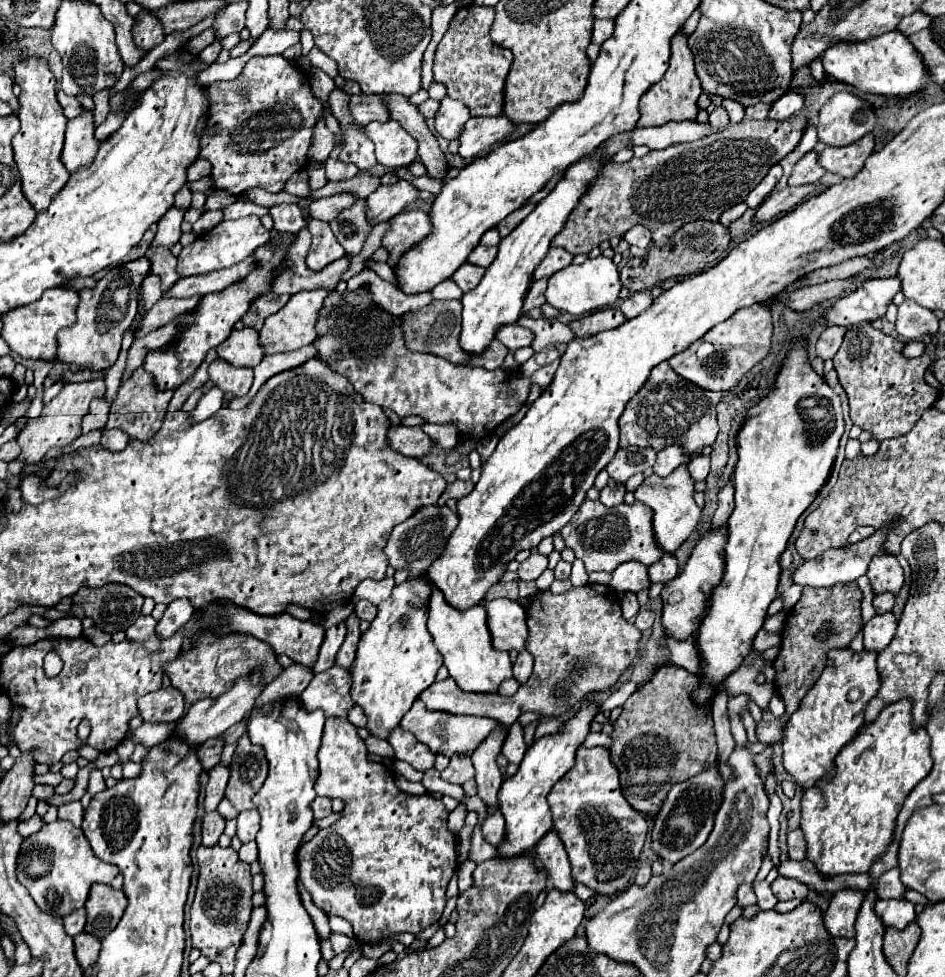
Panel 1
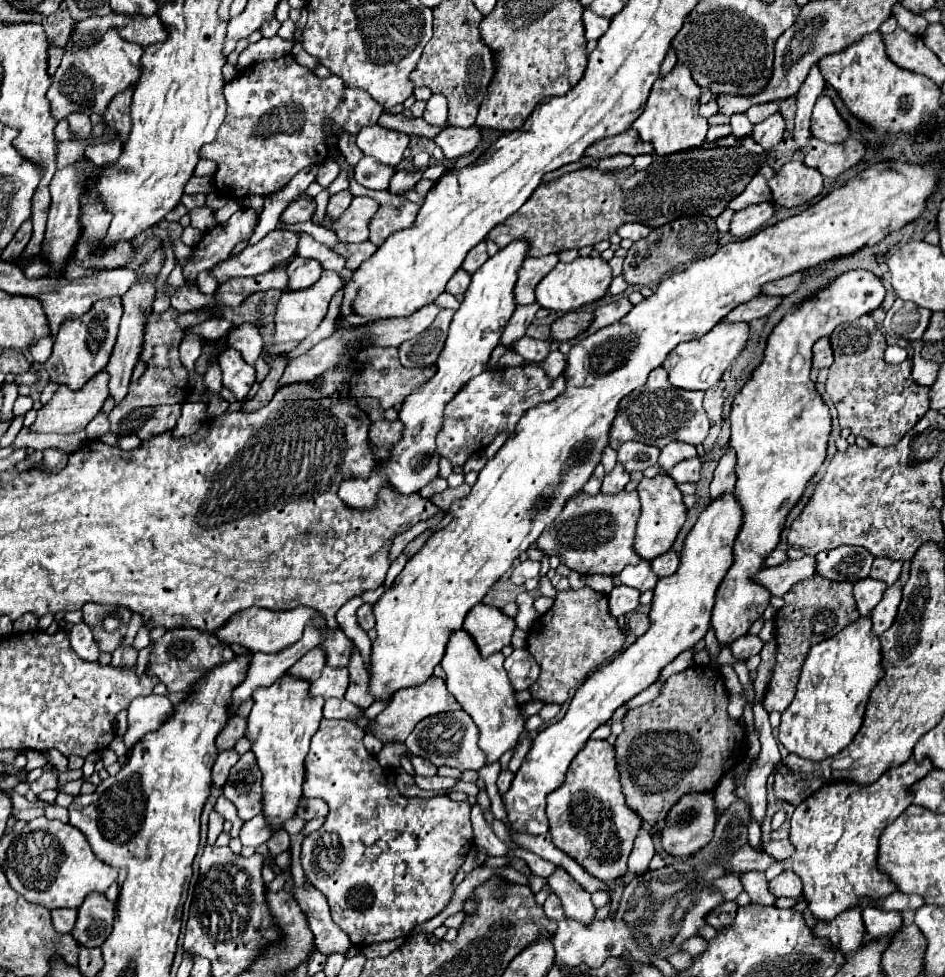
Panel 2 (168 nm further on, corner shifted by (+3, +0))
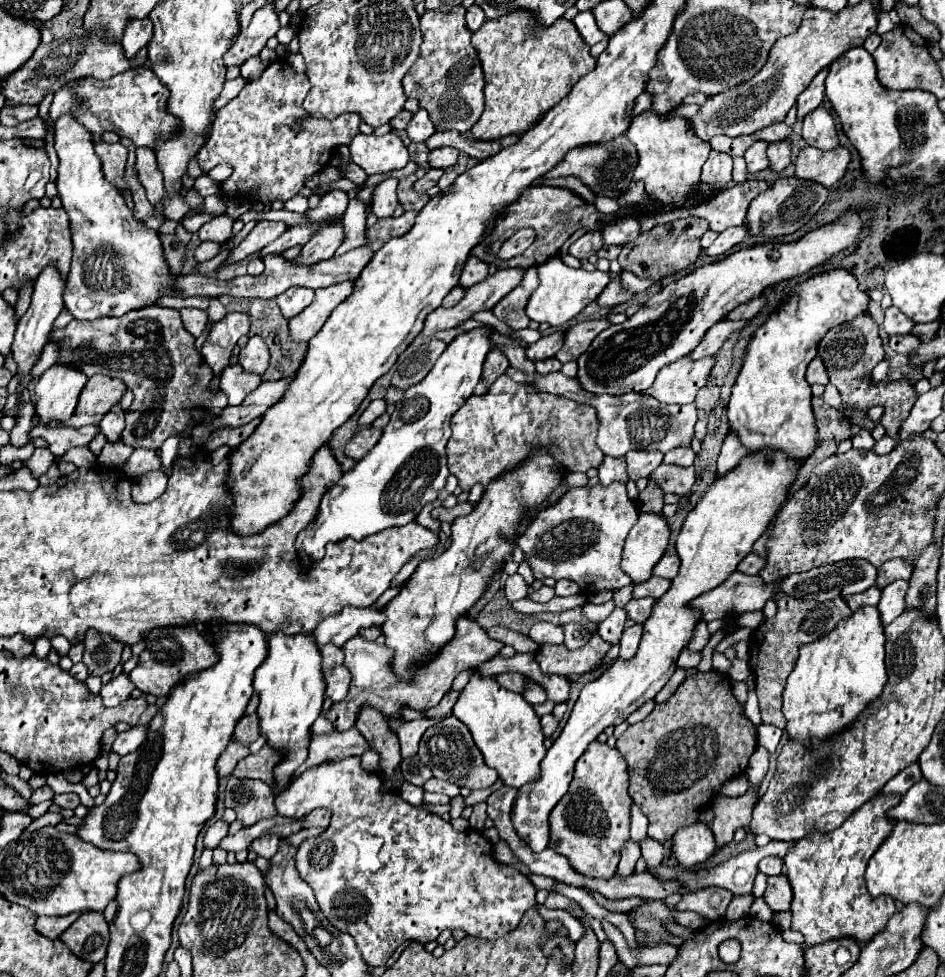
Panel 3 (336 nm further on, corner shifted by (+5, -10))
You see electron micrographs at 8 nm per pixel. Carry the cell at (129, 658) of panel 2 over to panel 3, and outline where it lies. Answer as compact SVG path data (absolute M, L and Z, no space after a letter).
M121 673L119 677L115 677L107 685L103 685L103 689L101 689L103 705L105 707L117 707L119 703L123 703L125 699L131 697L133 689L135 689L135 685L129 681L129 675Z

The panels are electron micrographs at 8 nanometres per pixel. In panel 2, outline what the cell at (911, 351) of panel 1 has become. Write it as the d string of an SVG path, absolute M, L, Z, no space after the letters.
M889 345L887 347L887 351L885 351L885 361L887 363L903 363L905 359L907 359L909 355L907 355L907 349L903 349L903 347L899 347L899 345Z

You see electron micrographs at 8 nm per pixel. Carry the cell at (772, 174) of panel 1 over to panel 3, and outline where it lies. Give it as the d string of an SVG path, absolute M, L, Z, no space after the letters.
M745 181L745 185L735 185L731 189L719 191L711 199L693 205L687 209L687 217L703 217L709 221L709 227L717 233L725 231L727 227L739 227L745 223L749 203L767 189L765 181Z

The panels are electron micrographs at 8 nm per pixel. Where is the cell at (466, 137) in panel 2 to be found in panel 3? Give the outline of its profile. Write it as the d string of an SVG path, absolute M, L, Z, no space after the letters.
M439 147L439 149L433 149L429 153L429 167L437 167L437 169L449 169L455 165L457 161L457 155L459 151L453 149L453 147Z

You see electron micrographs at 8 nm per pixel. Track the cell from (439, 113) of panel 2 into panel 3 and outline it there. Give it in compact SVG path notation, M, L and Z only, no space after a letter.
M419 109L419 111L413 115L413 119L409 121L405 133L407 133L407 137L409 137L411 141L415 141L415 143L427 141L427 139L435 133L435 127L433 127L427 111Z

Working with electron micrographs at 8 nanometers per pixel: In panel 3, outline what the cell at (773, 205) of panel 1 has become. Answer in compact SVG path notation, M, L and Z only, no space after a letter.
M729 227L727 231L723 231L705 251L705 255L709 257L721 257L727 255L727 251L731 247L735 247L739 241L743 241L747 237L747 227Z

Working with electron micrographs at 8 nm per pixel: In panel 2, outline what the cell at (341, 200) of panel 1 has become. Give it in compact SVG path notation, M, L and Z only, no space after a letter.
M297 199L281 213L281 219L285 223L303 223L303 221L309 221L313 217L313 213L315 213L313 199Z

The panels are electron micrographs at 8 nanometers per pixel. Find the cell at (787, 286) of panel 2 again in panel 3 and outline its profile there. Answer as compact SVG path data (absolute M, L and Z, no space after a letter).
M761 295L761 297L755 297L755 299L751 299L751 301L735 307L733 311L729 311L729 313L725 315L725 319L729 319L729 321L753 319L753 317L763 309L763 305L765 305L765 297L763 297L763 295Z

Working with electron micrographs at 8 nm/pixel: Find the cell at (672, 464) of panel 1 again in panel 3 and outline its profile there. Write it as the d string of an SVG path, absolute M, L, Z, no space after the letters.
M677 447L669 453L665 453L665 463L673 463L673 465L689 467L689 465L693 465L693 459L695 459L695 453L691 447Z

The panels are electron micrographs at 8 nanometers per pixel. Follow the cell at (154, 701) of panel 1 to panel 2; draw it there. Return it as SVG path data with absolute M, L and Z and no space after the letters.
M145 695L135 697L129 705L129 729L125 733L125 747L131 749L149 731L159 729L171 715L175 707L167 695Z

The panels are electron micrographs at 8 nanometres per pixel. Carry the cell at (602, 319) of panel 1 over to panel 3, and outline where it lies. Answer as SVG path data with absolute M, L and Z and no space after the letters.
M557 331L557 333L553 333L553 335L547 335L547 337L541 337L537 343L533 343L533 345L527 345L527 349L525 349L525 355L527 355L527 359L529 361L543 361L543 359L551 359L551 357L555 357L555 353L559 351L559 347L563 345L561 341L563 341L563 331Z

